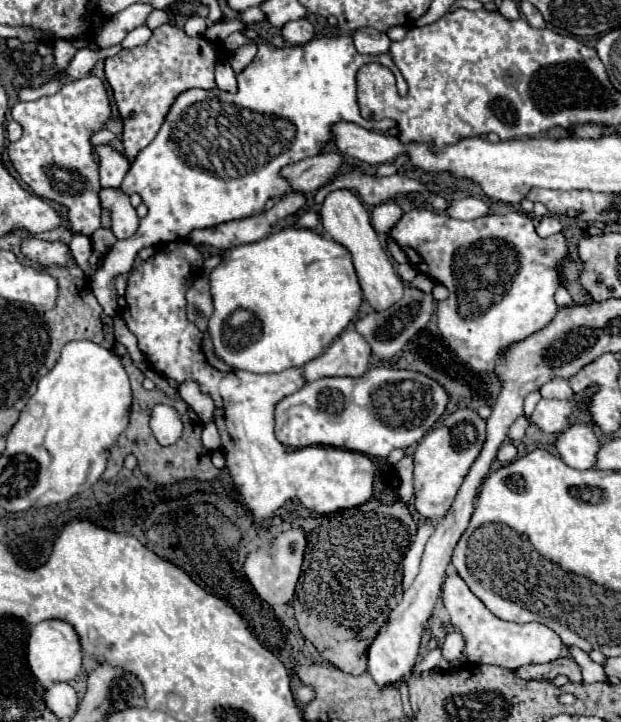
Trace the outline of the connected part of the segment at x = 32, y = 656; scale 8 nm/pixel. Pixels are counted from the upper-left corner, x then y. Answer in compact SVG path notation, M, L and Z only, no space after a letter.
M41 621L31 629L29 641L27 641L27 663L31 667L31 673L35 679L47 687L49 683L59 683L59 681L73 681L81 669L81 647L79 639L73 631L73 627L65 621Z

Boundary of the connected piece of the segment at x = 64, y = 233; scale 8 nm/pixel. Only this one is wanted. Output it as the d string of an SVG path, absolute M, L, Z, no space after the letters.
M57 227L57 229L51 229L51 231L39 234L38 237L41 237L41 239L63 239L65 243L69 243L71 235L73 233L67 227Z

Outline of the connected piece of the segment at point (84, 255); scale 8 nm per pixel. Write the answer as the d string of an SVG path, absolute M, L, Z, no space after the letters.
M75 233L75 235L73 235L73 241L69 243L69 247L71 247L71 255L75 257L79 269L91 279L93 273L95 273L95 271L91 269L91 265L89 265L89 255L91 255L91 251L93 251L93 247L91 247L91 239L85 237L85 235Z

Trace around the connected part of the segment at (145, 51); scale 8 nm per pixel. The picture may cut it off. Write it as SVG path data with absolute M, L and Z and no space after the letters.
M165 23L153 29L153 35L145 45L123 49L115 57L105 59L105 77L113 89L113 97L123 119L121 143L125 147L125 157L129 163L143 147L153 141L171 103L181 91L191 87L215 87L213 65L217 55L219 49L209 39L189 37L183 29Z

